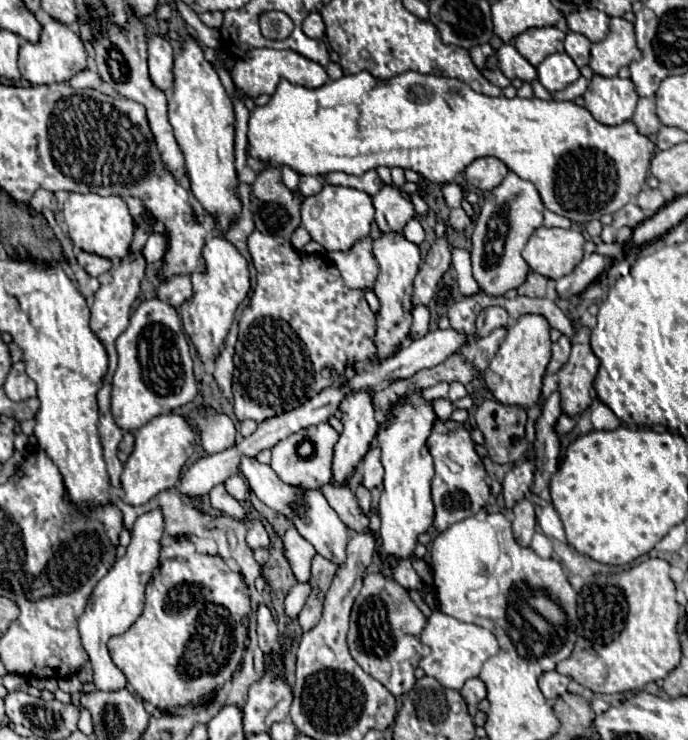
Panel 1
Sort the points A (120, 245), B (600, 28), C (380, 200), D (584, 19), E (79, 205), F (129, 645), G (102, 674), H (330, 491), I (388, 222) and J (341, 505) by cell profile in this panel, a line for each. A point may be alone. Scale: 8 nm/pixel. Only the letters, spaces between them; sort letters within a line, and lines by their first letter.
A E
B D
C I
F
G
H J

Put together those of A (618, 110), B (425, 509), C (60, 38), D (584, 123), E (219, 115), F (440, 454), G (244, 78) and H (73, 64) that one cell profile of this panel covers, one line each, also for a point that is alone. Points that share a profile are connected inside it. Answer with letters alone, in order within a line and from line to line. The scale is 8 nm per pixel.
A
B
C H
D
E
F
G

